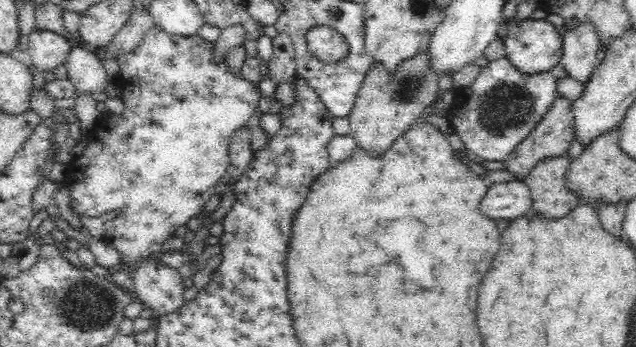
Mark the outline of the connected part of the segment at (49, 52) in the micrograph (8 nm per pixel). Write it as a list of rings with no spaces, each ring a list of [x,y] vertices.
[[[34,30],[29,37],[27,49],[33,65],[46,73],[64,64],[71,46],[64,35],[54,31]]]

